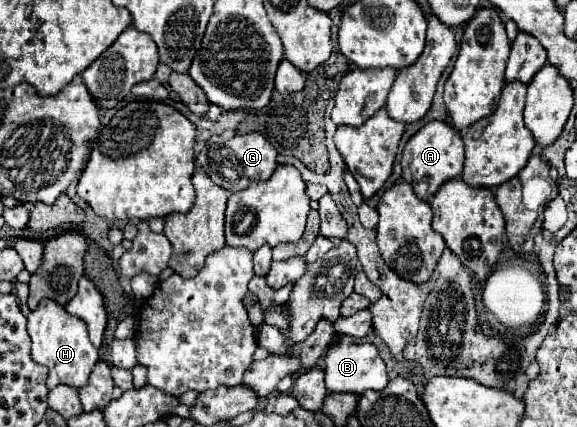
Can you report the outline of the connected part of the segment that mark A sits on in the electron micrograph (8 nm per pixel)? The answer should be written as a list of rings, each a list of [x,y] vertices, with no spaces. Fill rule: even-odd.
[[[431,121],[427,125],[423,125],[407,141],[407,145],[403,149],[401,165],[403,165],[403,179],[413,185],[417,197],[423,199],[423,201],[429,201],[429,197],[435,195],[435,191],[439,189],[441,183],[461,175],[461,169],[463,169],[463,141],[461,141],[459,131],[455,127],[443,123],[443,121]]]

